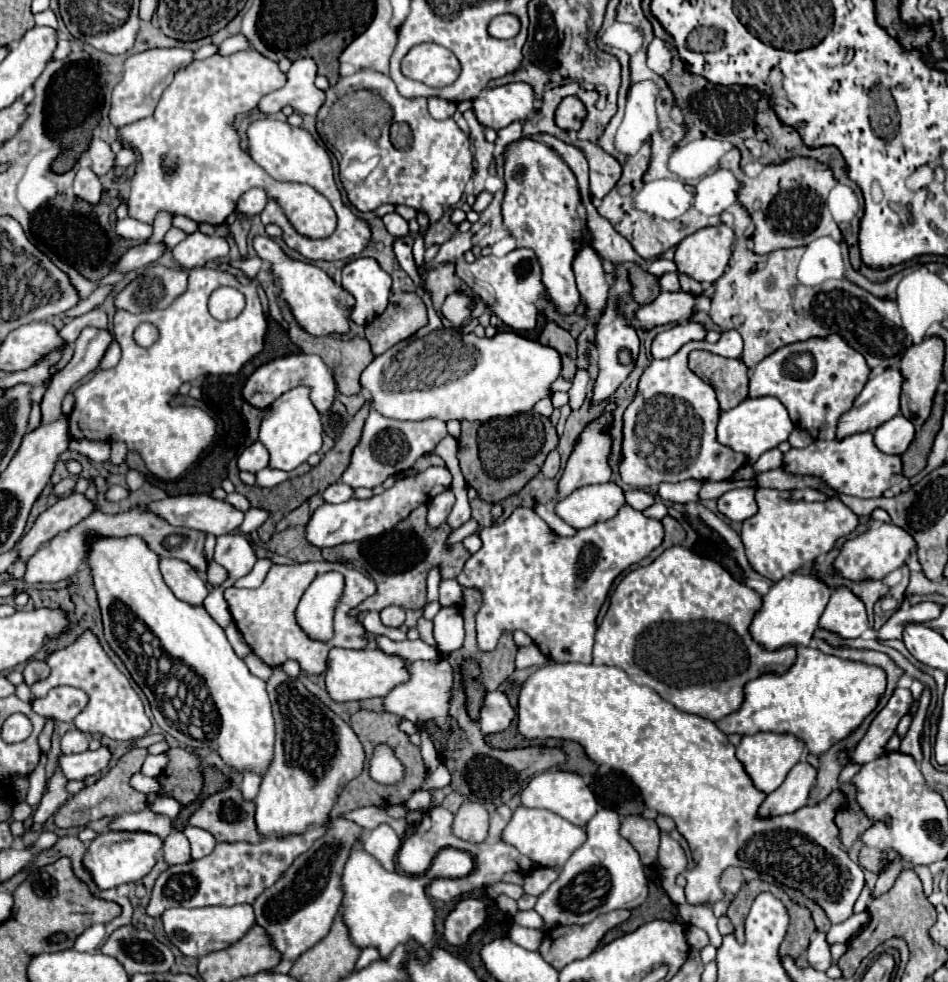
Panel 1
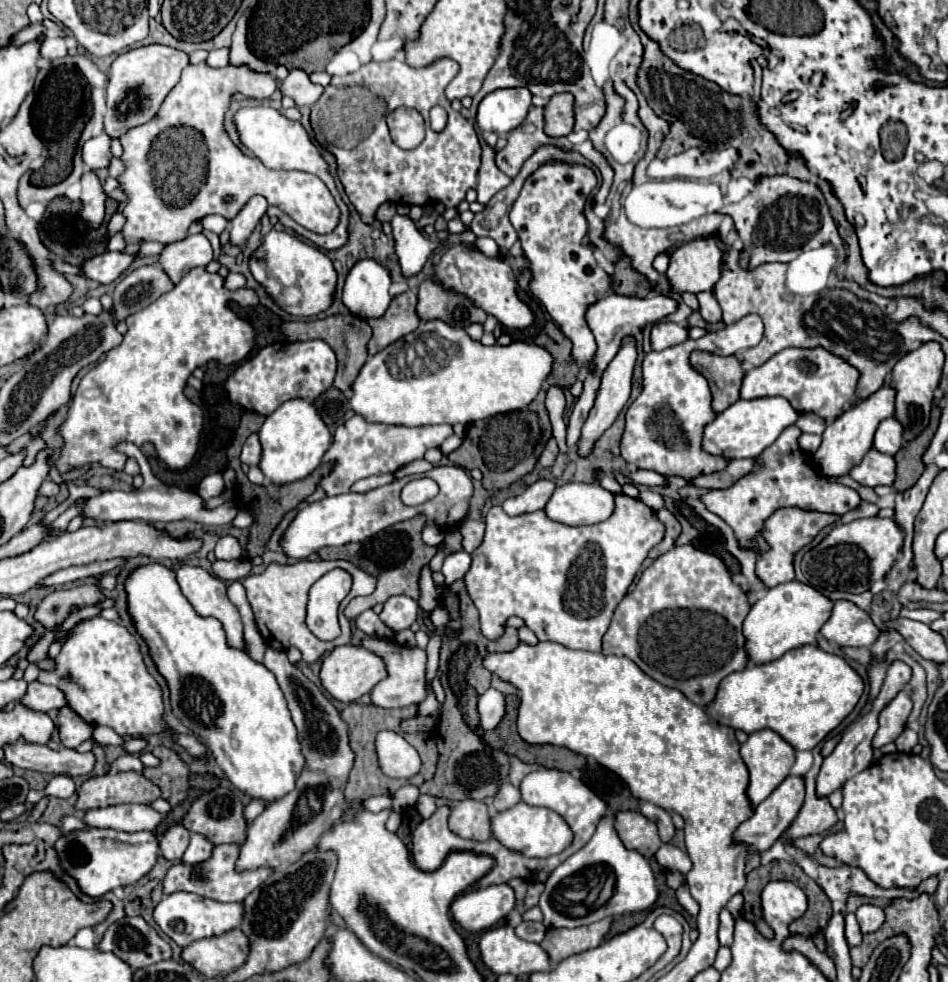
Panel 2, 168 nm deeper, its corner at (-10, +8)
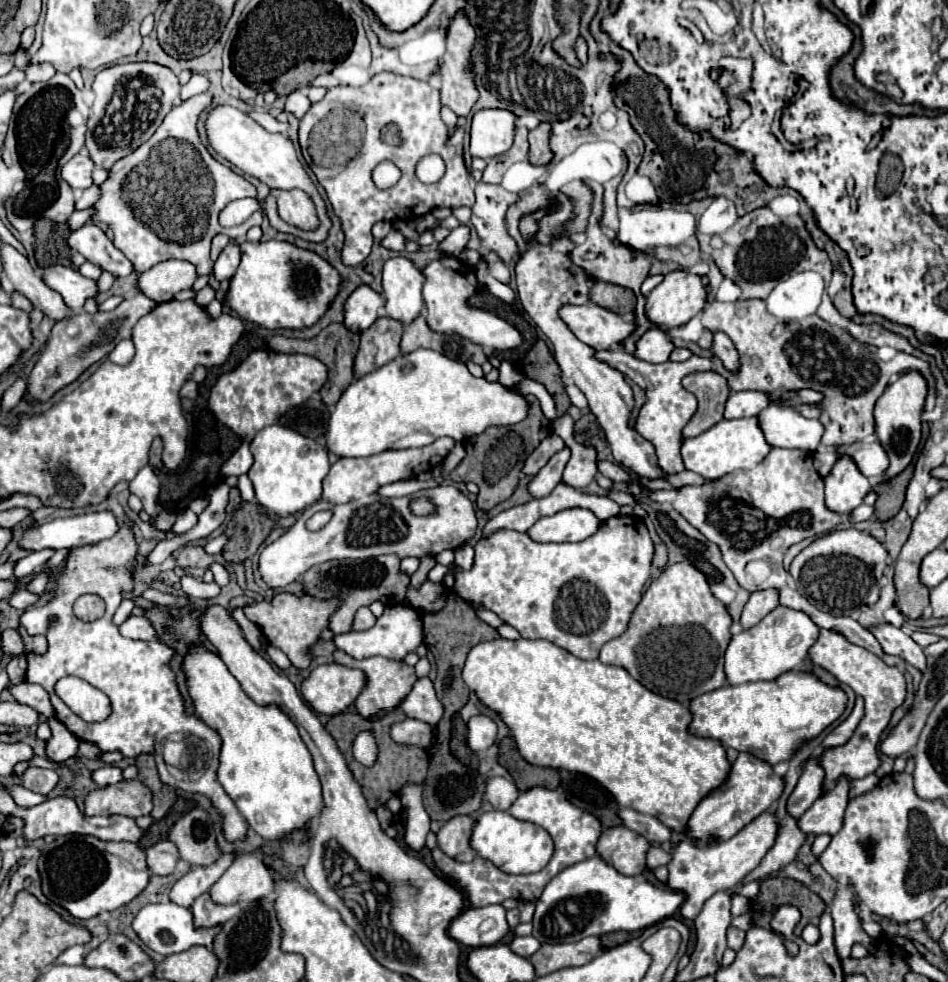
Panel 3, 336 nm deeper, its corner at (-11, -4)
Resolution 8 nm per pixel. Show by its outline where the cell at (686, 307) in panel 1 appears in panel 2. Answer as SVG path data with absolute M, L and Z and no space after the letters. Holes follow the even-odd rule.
M608 294L604 296L600 302L592 304L590 310L586 312L586 320L588 320L588 326L590 330L594 332L596 336L596 344L598 344L598 350L594 354L594 358L590 360L590 364L586 366L586 378L584 378L584 390L570 414L570 422L568 422L568 446L576 446L576 442L580 440L580 432L582 432L582 426L584 426L584 420L594 404L594 398L596 398L596 392L598 392L598 386L600 386L600 378L602 378L602 372L606 370L608 362L614 358L618 346L620 346L620 338L628 336L634 328L644 328L646 324L654 324L670 314L674 314L678 310L678 302L672 298L672 296L666 296L666 294L652 294L652 296L646 296L646 298L632 298L632 296L620 296L620 294Z

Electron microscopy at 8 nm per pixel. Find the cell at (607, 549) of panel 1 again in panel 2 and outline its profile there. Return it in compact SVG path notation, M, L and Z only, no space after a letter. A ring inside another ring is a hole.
M626 494L616 496L616 510L608 520L592 526L566 526L550 520L544 510L508 516L500 506L494 506L486 514L484 542L472 552L472 566L464 576L468 594L480 610L482 634L488 640L498 640L504 634L508 618L520 616L540 642L556 642L574 650L600 652L602 636L610 626L614 608L624 598L650 548L662 538L664 524L658 520L656 512L642 500Z

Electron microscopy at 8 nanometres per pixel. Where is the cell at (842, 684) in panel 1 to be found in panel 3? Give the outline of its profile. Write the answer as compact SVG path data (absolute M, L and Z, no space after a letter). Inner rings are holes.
M785 672L779 678L769 680L769 682L747 682L747 684L737 684L737 686L721 686L713 692L693 698L689 706L691 716L693 716L689 724L689 732L699 738L719 740L727 748L733 748L737 752L749 752L755 758L761 758L769 764L777 764L777 762L789 760L801 742L817 736L825 726L837 720L845 710L845 702L847 702L847 696L841 688L831 688L807 672Z

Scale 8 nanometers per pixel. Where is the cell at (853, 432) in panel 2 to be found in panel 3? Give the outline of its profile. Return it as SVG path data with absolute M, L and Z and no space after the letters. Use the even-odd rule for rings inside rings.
M841 458L825 478L825 506L839 516L849 516L871 492L867 478L853 466L853 460Z

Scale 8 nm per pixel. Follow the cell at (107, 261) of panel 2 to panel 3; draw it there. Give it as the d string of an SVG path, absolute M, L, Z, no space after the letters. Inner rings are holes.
M67 266L41 268L41 278L49 288L59 292L65 298L67 306L71 306L73 310L79 310L85 304L85 300L93 296L97 290L95 280L89 280Z

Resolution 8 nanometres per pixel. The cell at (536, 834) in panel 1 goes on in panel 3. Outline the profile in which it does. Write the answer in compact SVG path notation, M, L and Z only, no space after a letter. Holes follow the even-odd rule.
M491 810L483 812L477 818L477 824L471 828L471 848L477 856L493 862L499 870L507 874L531 874L547 866L553 856L553 840L541 826L533 826L531 822L521 822L513 818L509 812Z

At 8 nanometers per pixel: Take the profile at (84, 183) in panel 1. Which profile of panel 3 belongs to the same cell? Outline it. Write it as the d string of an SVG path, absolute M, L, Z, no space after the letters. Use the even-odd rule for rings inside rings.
M85 224L83 228L71 232L69 246L113 276L127 276L133 272L133 264L113 246L97 224Z

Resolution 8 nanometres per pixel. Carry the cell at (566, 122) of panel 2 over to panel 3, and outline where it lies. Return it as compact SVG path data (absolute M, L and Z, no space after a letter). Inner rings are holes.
M547 122L539 124L535 130L529 132L529 164L533 166L545 166L551 160L551 150L549 150L549 134L551 126Z

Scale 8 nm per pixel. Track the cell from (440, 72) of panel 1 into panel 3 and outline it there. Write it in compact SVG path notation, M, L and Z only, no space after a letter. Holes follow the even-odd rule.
M381 72L375 78L371 78L363 88L345 88L337 86L327 92L327 96L313 104L307 114L301 118L299 124L299 144L305 162L317 176L319 184L325 188L327 198L333 206L335 216L341 222L341 230L345 232L345 242L341 250L343 264L347 266L357 266L361 264L373 246L373 236L371 228L379 220L395 220L395 218L419 218L433 208L457 208L457 206L473 206L473 184L467 178L467 170L463 164L463 156L455 146L447 144L447 134L449 128L441 120L441 100L439 100L439 90L433 88L427 82L415 80L415 78L405 78L399 74L391 72ZM395 124L399 128L399 144L391 146L379 138L379 128ZM427 154L439 154L445 160L445 176L435 182L435 184L423 184L415 176L415 164L427 156ZM381 160L391 160L399 166L403 172L401 180L389 188L389 190L379 190L373 180L371 180L371 170L381 162Z

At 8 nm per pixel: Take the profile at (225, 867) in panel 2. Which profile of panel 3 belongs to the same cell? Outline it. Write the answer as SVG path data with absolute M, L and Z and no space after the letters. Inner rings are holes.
M203 894L201 898L197 898L197 902L191 908L193 926L213 928L225 924L229 918L233 918L233 914L239 914L239 910L241 910L239 906L213 906L213 902L209 902L209 894Z

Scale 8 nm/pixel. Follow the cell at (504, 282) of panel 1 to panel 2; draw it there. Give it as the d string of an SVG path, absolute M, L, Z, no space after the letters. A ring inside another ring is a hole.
M456 244L442 256L438 268L434 270L434 276L446 288L472 298L476 306L496 316L504 328L522 330L534 322L534 312L518 296L518 280L516 280L528 266L530 262L526 260L526 256L508 256L506 252L500 252L498 256L488 258L478 250L468 250L466 246Z

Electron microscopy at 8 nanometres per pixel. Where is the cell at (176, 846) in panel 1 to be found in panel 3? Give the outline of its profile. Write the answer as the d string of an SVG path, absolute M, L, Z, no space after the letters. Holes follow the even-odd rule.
M169 840L155 842L145 850L145 856L147 856L147 868L155 876L169 876L175 870L175 864L179 862L177 848Z

